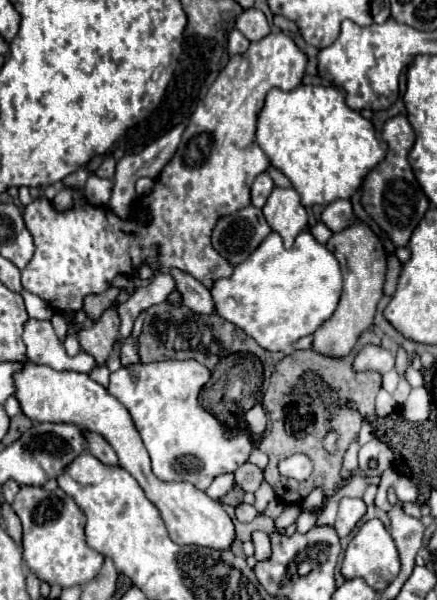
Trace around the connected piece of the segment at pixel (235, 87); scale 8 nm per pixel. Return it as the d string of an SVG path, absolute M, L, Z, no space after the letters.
M282 32L268 34L266 38L252 42L244 54L232 56L226 68L220 72L216 82L210 86L206 98L198 104L196 112L190 118L188 128L182 134L182 142L174 154L174 158L166 164L162 174L156 178L154 190L142 198L148 206L148 222L142 224L138 220L136 210L132 216L122 220L106 206L90 206L76 196L74 208L66 212L54 210L48 198L36 198L24 208L24 222L30 234L34 236L36 252L28 266L22 270L22 286L40 296L52 310L62 314L78 312L88 294L100 294L110 288L110 280L118 274L134 274L136 268L148 264L154 272L156 266L162 266L162 272L170 272L172 268L186 270L204 286L212 286L218 278L228 278L232 274L232 266L210 246L210 234L214 222L222 214L232 214L234 210L246 208L250 204L250 186L254 178L270 166L268 156L256 144L256 120L258 112L264 106L264 98L272 88L294 90L302 84L306 74L308 56L296 46L296 42Z

